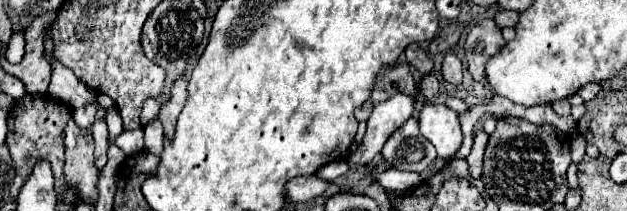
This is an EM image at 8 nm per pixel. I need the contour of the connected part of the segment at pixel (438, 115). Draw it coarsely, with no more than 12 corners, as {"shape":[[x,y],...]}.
{"shape":[[445,104],[419,112],[421,134],[441,158],[461,148],[459,114]]}

